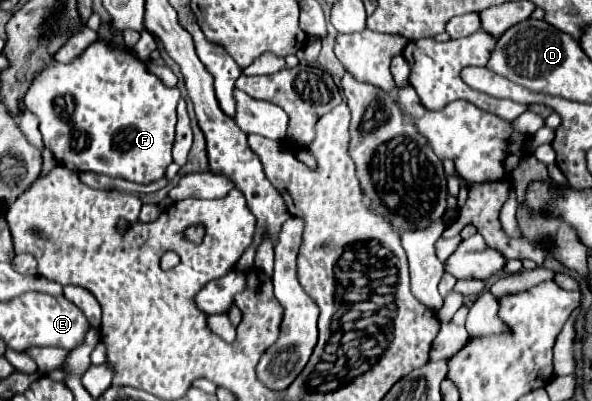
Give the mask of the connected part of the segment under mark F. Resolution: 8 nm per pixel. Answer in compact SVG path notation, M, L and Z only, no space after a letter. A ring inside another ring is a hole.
M97 40L95 44L91 44L79 58L75 58L75 62L71 64L59 64L53 62L51 66L47 66L33 82L33 86L29 88L27 96L25 96L25 106L29 112L33 112L39 120L39 130L43 134L43 142L45 146L53 152L55 160L63 166L67 166L69 170L75 172L97 172L97 174L105 174L111 178L125 178L129 182L139 182L139 184L151 184L155 180L161 180L165 174L165 168L173 162L171 160L171 146L173 146L173 136L175 136L175 108L179 102L179 90L177 88L167 88L153 72L149 72L145 68L143 62L139 62L127 48L113 48L103 40Z

